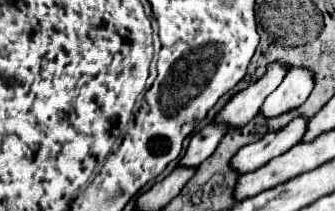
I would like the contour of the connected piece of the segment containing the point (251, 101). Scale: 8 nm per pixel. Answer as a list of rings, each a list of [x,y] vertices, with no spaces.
[[[268,63],[266,73],[258,81],[248,85],[244,91],[236,93],[228,101],[228,105],[216,115],[216,121],[222,121],[230,127],[242,127],[244,123],[248,123],[260,111],[270,91],[274,91],[276,85],[282,83],[288,69],[290,67],[284,63]]]

